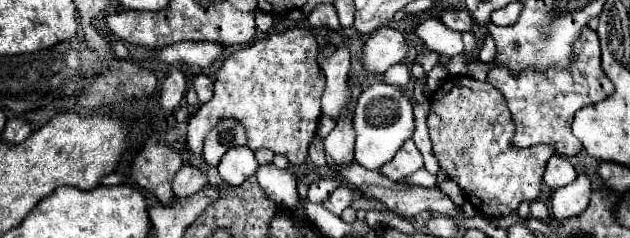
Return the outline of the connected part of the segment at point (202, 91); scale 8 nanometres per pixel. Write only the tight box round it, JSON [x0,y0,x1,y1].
[193,75,213,103]

